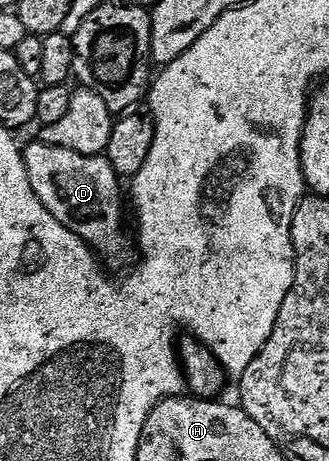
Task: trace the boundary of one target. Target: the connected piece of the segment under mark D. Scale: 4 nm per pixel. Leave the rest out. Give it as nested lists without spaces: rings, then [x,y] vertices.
[[[40,139],[23,149],[25,166],[31,187],[35,195],[39,195],[39,203],[63,223],[75,235],[89,242],[102,258],[121,257],[131,245],[131,237],[125,234],[121,220],[125,217],[127,201],[121,198],[122,178],[111,167],[109,158],[102,155],[79,155],[75,151],[67,151],[63,147],[55,147],[43,143]]]

